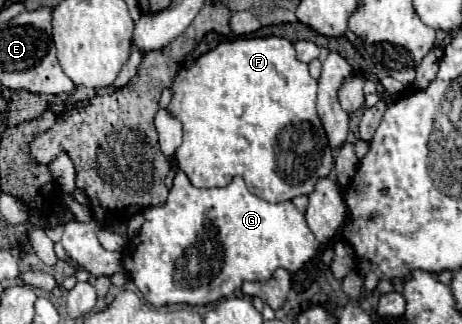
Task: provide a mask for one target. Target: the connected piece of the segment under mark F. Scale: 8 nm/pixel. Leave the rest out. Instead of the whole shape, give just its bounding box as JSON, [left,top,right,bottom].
[169,37,333,203]

